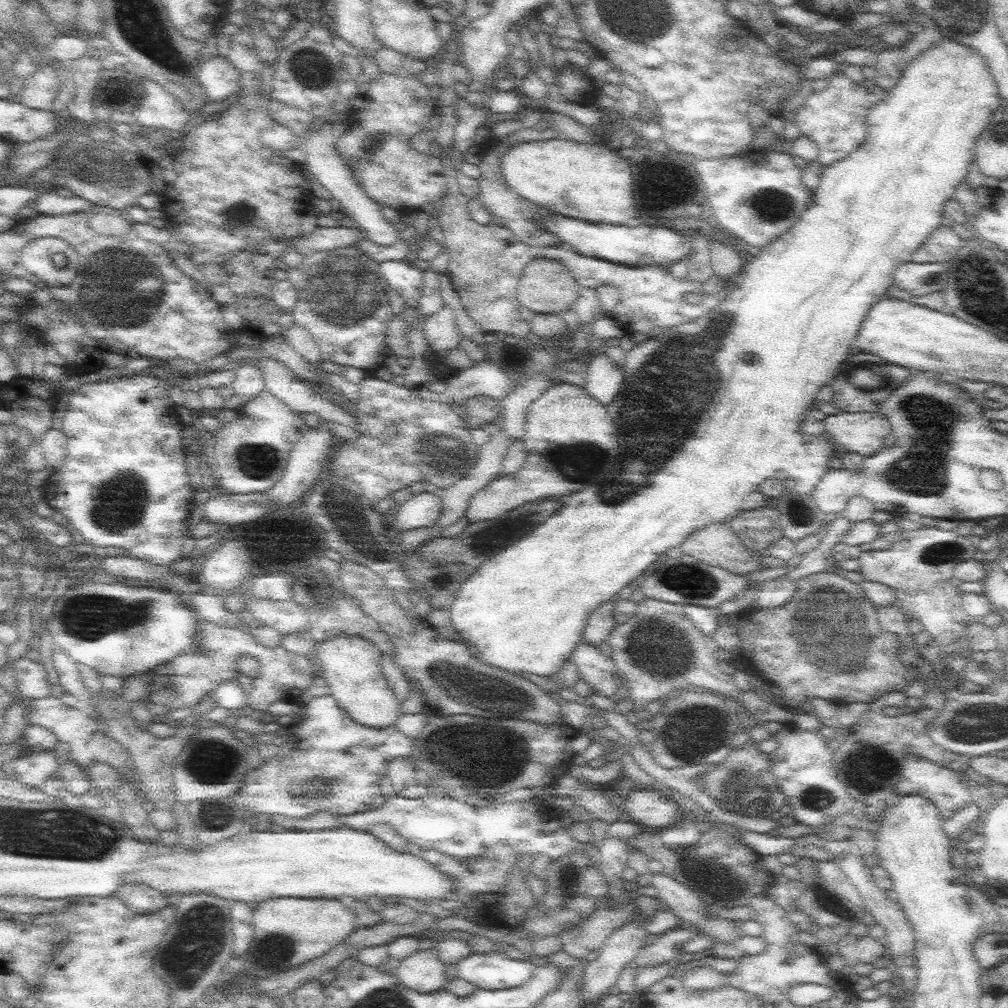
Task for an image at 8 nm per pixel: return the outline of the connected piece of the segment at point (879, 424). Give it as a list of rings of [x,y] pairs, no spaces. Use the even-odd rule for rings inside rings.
[[[842,412],[826,416],[823,424],[841,450],[864,458],[880,452],[886,436],[893,433],[890,422],[876,412]]]

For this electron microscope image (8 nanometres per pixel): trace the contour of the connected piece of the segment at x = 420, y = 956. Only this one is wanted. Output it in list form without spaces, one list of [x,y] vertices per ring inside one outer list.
[[[430,948],[400,962],[395,976],[412,991],[428,994],[442,990],[447,984],[446,968],[444,962],[438,958],[438,952]]]

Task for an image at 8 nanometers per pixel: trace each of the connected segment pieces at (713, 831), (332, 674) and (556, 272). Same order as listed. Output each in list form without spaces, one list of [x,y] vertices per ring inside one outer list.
[[[721,823],[703,832],[692,847],[683,849],[665,845],[657,831],[644,831],[627,841],[630,856],[640,850],[650,859],[660,861],[666,875],[694,890],[708,905],[728,909],[748,907],[755,897],[768,893],[774,884],[774,872],[764,864],[764,857],[724,830]]]
[[[340,635],[318,644],[329,693],[352,719],[367,727],[389,727],[404,714],[382,670],[383,652],[371,640],[360,635]]]
[[[535,257],[523,270],[517,286],[517,299],[534,313],[563,314],[572,309],[579,297],[581,286],[561,260]]]

